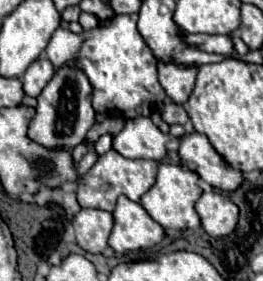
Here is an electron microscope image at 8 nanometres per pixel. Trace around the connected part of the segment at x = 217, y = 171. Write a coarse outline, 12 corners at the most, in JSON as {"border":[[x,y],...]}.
{"border":[[199,132],[181,138],[183,166],[231,192],[243,172],[231,168]]}

